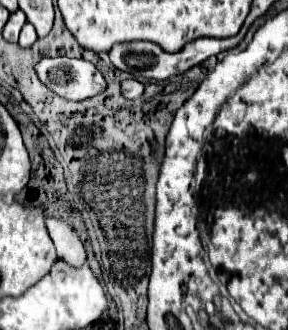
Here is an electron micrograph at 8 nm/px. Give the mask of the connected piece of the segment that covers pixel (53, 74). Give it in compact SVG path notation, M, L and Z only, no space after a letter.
M42 58L36 64L36 72L50 90L68 100L86 100L106 90L102 72L88 60Z

